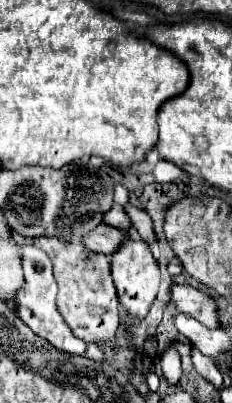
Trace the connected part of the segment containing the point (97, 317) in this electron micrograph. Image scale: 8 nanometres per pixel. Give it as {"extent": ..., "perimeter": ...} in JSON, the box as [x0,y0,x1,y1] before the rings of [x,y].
{"extent":[34,237,118,343],"perimeter":[[[36,237],[34,245],[48,253],[54,263],[54,279],[58,283],[56,305],[68,327],[76,337],[86,343],[110,343],[116,335],[118,317],[118,297],[110,275],[110,261],[102,253],[88,251],[80,241],[70,239],[48,239]]]}

